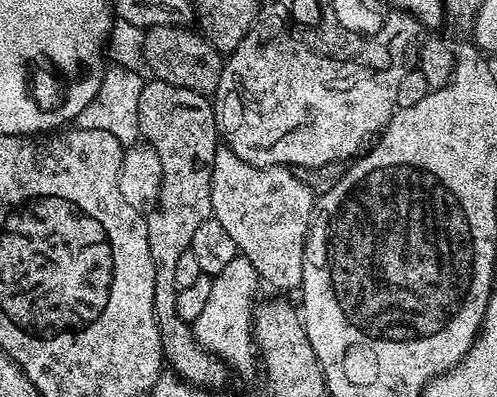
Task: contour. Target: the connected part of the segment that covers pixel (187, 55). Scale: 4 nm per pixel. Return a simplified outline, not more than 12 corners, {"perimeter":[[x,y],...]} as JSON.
{"perimeter":[[144,28],[152,78],[212,96],[222,52],[204,35]]}

